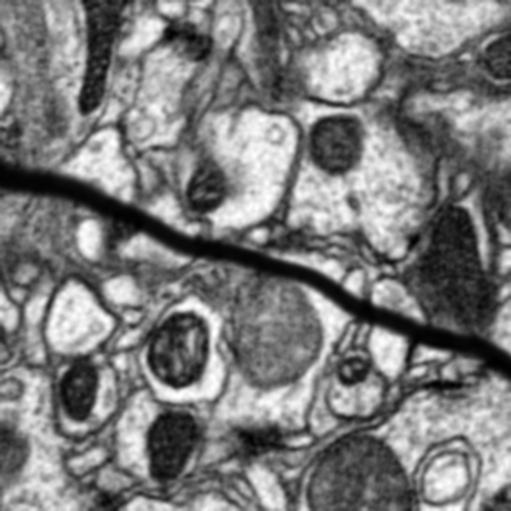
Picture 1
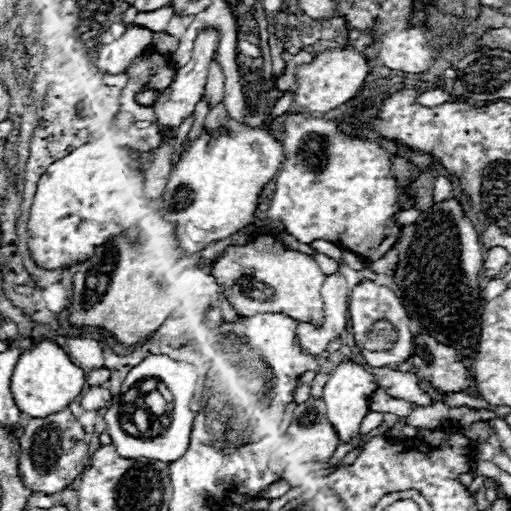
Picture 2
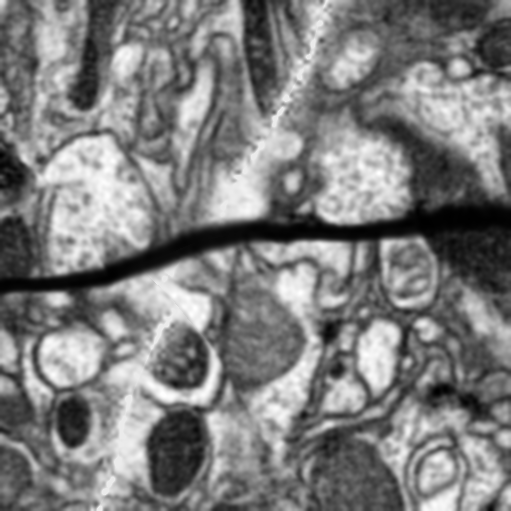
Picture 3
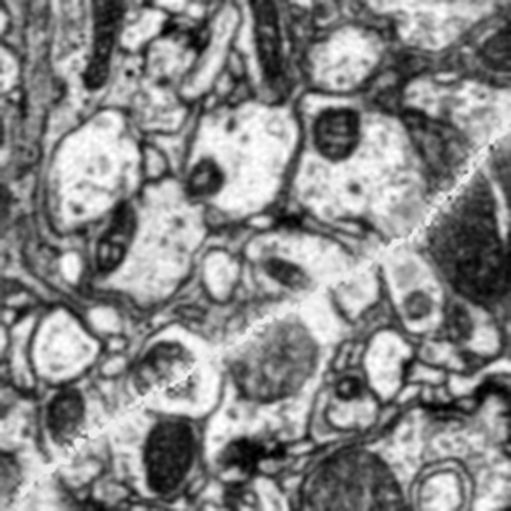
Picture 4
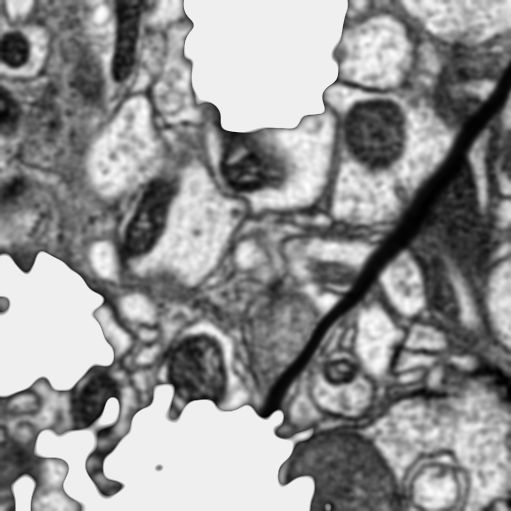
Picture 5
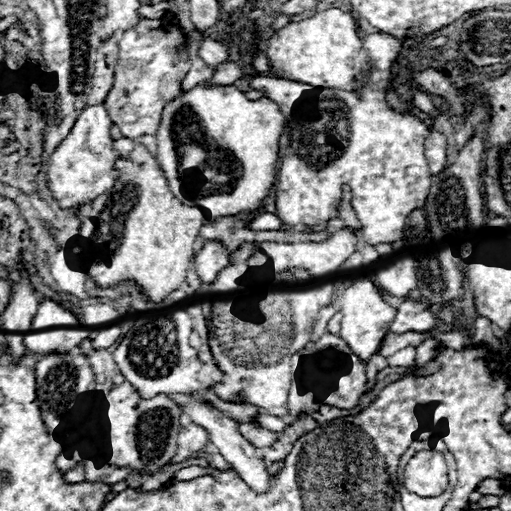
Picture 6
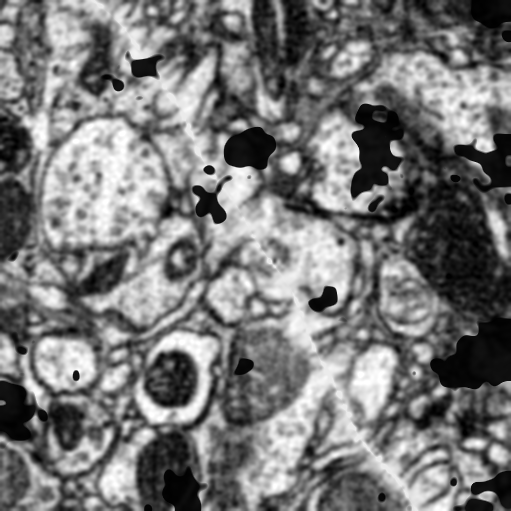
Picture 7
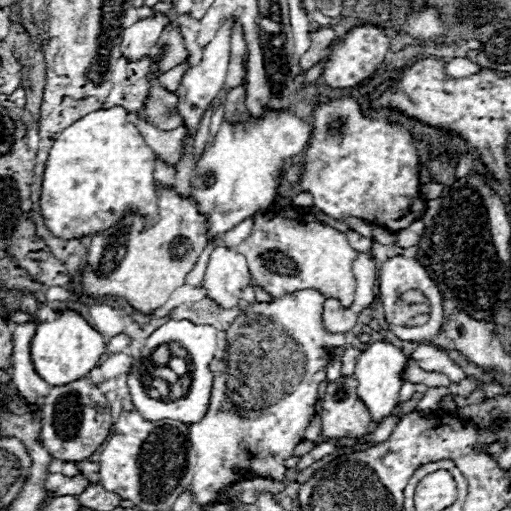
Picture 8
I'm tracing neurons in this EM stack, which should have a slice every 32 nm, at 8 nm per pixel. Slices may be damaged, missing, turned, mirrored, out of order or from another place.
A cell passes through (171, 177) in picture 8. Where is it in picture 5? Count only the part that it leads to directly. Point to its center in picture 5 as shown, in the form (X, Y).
(172, 139)

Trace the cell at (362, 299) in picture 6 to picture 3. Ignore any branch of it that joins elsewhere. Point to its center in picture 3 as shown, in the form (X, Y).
(379, 349)

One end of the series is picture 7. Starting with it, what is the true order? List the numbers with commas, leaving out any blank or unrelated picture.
7, 3, 8, 2, 4, 1, 5, 6

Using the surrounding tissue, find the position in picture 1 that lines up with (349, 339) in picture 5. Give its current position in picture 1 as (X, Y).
(364, 334)

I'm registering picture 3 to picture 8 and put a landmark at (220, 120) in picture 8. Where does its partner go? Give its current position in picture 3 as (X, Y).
(212, 152)

